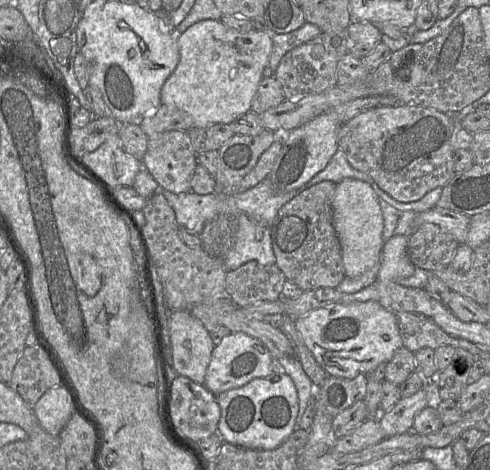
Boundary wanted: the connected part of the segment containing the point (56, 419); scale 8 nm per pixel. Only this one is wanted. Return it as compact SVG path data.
M60 385L46 390L33 412L38 424L53 436L58 436L71 416L77 414L71 391Z

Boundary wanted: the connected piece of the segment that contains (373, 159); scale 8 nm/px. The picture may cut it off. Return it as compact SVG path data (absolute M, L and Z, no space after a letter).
M403 104L379 106L363 111L347 123L341 125L341 129L338 132L338 149L341 149L345 153L348 162L354 168L372 177L378 186L392 198L399 202L409 203L423 198L429 191L435 188L444 187L456 175L453 161L453 136L457 128L457 122L452 115L443 113L433 108Z

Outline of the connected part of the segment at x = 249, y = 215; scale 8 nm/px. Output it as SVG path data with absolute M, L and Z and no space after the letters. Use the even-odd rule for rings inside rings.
M266 177L256 186L240 194L215 191L211 194L199 195L191 190L177 194L160 189L157 192L161 192L173 208L179 226L195 234L200 234L205 224L219 215L228 215L236 220L237 233L234 243L223 258L226 271L233 271L250 261L262 265L275 264L276 257L271 237L274 221L280 208L300 193L301 189L289 192L277 191L271 180Z

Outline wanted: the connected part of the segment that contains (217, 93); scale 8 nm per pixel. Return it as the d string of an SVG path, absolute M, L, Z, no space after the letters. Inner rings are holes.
M202 20L193 24L177 38L180 58L177 67L161 88L161 103L186 112L193 120L193 127L232 123L251 109L273 48L272 34L274 33L256 29L240 32L226 26L221 20Z

